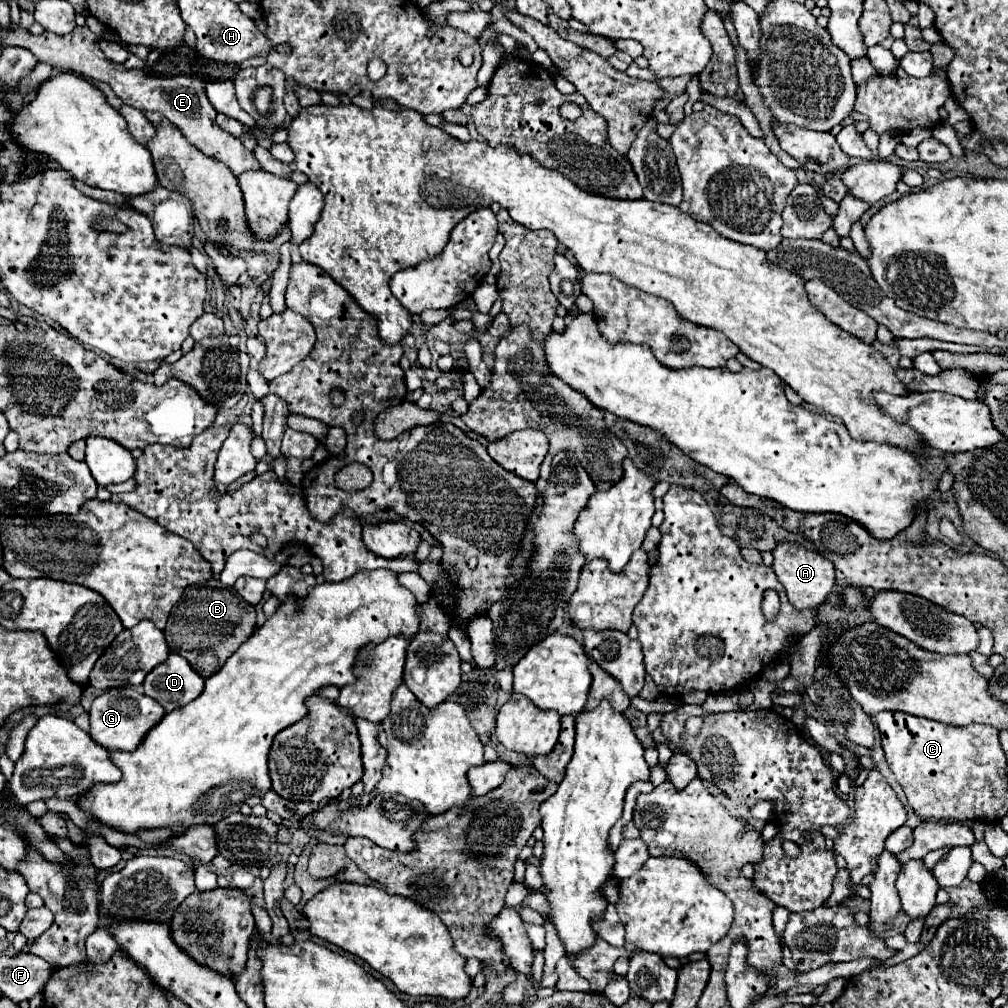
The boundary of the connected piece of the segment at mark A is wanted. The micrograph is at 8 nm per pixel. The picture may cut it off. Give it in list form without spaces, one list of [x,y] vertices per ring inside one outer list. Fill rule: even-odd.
[[[783,543],[777,545],[773,549],[773,571],[777,575],[777,579],[781,581],[781,585],[787,591],[789,603],[795,605],[797,609],[815,609],[817,605],[825,603],[827,595],[831,593],[833,585],[835,585],[835,569],[833,563],[827,561],[823,555],[819,555],[817,551],[809,551],[799,543]]]

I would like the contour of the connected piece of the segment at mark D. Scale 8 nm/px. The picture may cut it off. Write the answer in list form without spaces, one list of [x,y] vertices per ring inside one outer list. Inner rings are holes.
[[[171,653],[167,661],[159,663],[145,677],[143,689],[145,689],[145,695],[161,703],[163,709],[173,711],[201,695],[203,677],[191,669],[187,659]]]

